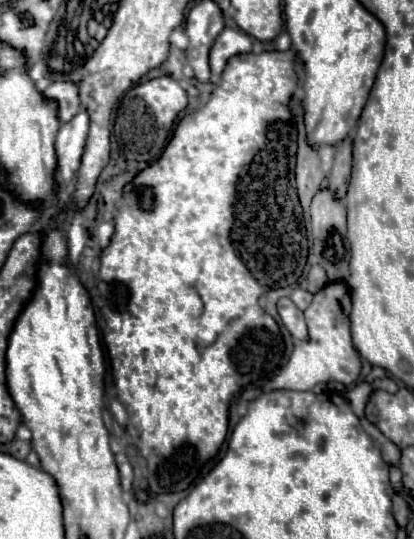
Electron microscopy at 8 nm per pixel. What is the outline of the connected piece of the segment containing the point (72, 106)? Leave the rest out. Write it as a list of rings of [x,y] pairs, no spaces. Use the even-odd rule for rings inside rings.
[[[54,82],[42,92],[42,96],[58,104],[58,118],[62,124],[70,122],[80,110],[78,88],[72,82]]]

